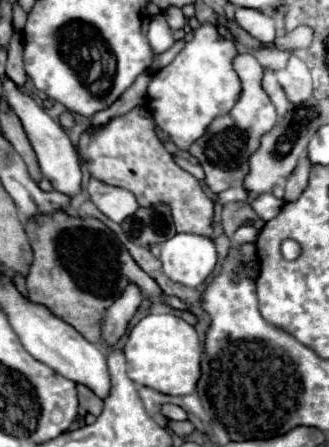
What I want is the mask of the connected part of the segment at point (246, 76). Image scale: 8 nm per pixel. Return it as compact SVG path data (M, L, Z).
M238 54L234 58L232 66L242 82L242 92L240 92L238 102L234 104L234 108L228 114L214 118L214 122L208 126L206 134L202 138L198 138L188 150L202 166L202 170L206 174L206 186L214 194L228 190L232 186L240 186L242 178L248 172L248 158L260 146L260 136L266 134L268 130L272 130L274 124L278 122L276 108L260 86L262 66L258 64L258 60L250 54Z

